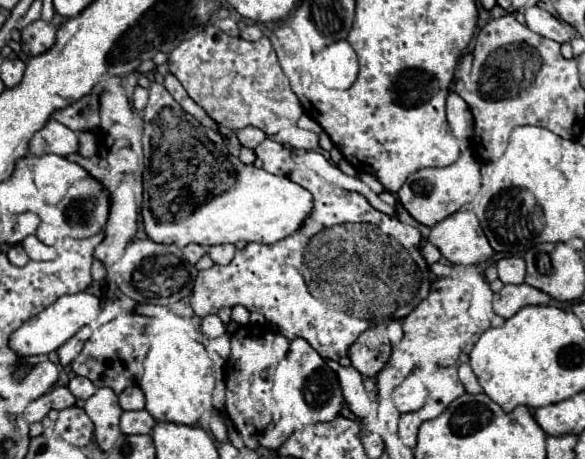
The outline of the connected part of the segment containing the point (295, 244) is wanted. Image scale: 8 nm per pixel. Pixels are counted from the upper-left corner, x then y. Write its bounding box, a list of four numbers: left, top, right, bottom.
[189,168,431,360]

